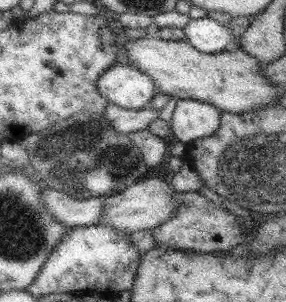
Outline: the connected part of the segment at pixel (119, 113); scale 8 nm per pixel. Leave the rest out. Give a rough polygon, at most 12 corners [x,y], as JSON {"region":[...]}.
{"region":[[109,103],[103,114],[125,135],[146,130],[159,119],[150,106],[125,110]]}

